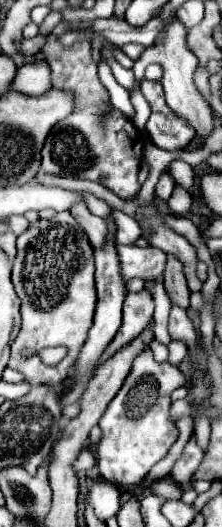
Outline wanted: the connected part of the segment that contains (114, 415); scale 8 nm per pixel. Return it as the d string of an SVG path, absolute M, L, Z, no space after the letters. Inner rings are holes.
M149 348L139 354L139 358L135 358L123 388L109 402L105 414L99 420L101 440L95 444L95 458L99 472L107 482L117 486L141 484L149 468L167 456L169 448L179 436L179 430L169 414L171 392L183 384L185 376L181 370L169 362L157 364Z

